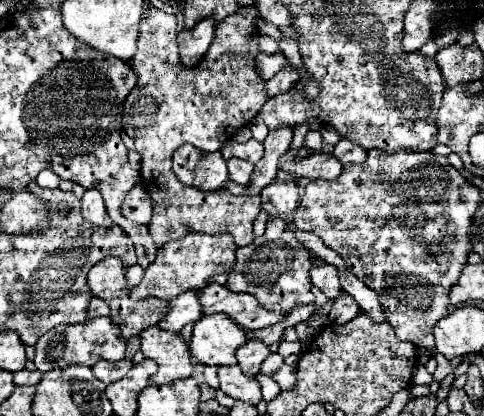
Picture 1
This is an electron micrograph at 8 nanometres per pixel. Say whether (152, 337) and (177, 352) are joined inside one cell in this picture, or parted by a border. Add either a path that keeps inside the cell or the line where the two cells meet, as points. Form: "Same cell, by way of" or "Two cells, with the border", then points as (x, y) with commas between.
Same cell, by way of (161, 353)

